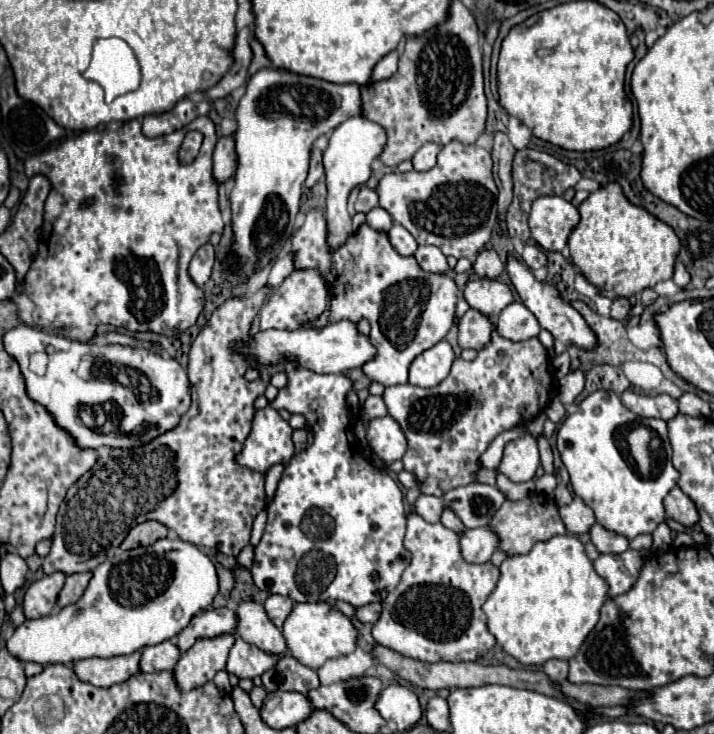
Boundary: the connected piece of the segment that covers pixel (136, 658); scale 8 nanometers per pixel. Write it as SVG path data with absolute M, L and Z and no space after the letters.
M140 652L130 656L112 656L112 658L88 658L74 664L74 672L80 680L90 682L100 688L108 688L120 682L126 682L140 668Z

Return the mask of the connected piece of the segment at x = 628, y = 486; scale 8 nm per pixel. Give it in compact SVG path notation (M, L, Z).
M600 390L586 396L578 404L578 410L566 416L556 432L558 454L570 474L574 494L594 510L598 524L630 540L638 534L654 532L654 528L664 522L662 500L676 486L680 476L672 464L666 464L656 478L642 478L634 468L628 466L614 436L618 428L636 420L638 416L630 412L614 392Z

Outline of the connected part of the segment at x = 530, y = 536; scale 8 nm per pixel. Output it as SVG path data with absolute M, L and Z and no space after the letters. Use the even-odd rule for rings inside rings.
M532 494L520 502L514 502L514 500L506 500L500 510L496 512L496 516L492 516L490 524L492 532L498 536L498 550L506 552L508 556L514 556L514 554L528 554L530 548L540 542L540 540L548 540L552 536L558 536L558 534L564 534L566 528L564 528L564 522L558 514L558 508L554 504L552 498L544 496L544 494Z

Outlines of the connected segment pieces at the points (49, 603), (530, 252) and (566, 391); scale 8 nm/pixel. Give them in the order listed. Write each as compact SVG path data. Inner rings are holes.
M56 572L56 574L44 576L28 586L24 600L22 600L22 610L24 610L26 620L48 616L56 608L56 598L64 586L64 580L66 580L66 576Z
M524 244L524 252L522 252L522 260L526 266L530 268L542 268L546 266L546 254L538 248L538 246L532 246L532 244Z
M576 370L566 374L564 378L558 380L558 398L564 406L572 404L576 400L576 396L582 392L584 388L584 372Z

